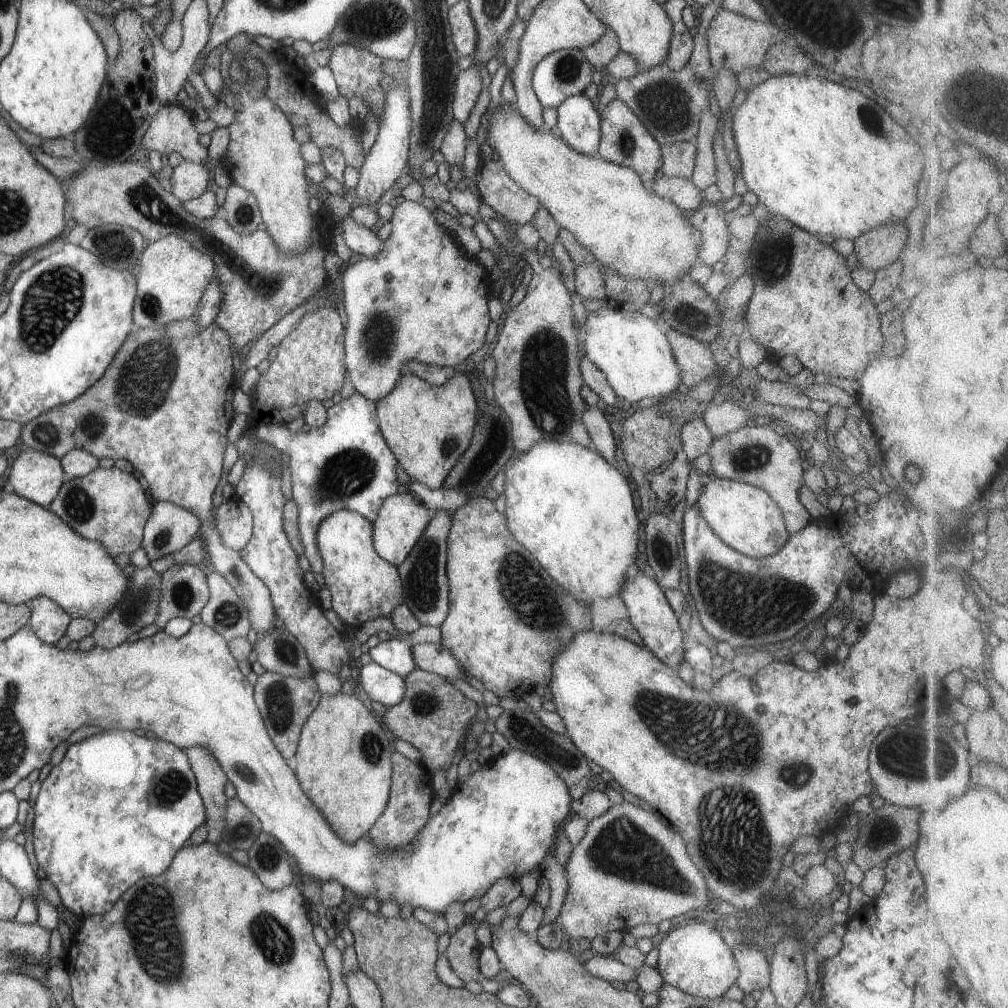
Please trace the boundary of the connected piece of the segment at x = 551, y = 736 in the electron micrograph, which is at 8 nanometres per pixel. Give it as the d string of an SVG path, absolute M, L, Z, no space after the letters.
M503 709L493 722L495 730L505 738L511 749L521 750L521 752L536 756L552 767L558 777L565 783L571 801L581 798L581 795L589 790L588 782L592 772L589 770L586 758L571 742L569 737L554 733L546 726L543 726L532 710L525 710L524 712L519 709Z

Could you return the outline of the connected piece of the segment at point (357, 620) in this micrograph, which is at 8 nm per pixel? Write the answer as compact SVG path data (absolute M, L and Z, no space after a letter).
M339 509L318 524L314 540L322 558L321 574L331 594L331 609L347 624L361 627L363 622L387 617L402 602L402 584L396 566L385 562L372 545L372 524L358 512Z

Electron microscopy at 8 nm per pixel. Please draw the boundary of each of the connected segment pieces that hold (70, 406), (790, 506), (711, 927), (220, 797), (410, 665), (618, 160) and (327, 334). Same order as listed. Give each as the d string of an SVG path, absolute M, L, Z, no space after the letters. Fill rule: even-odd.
M199 308L194 311L191 317L180 321L173 321L160 325L159 327L149 327L145 328L145 330L129 332L129 336L125 338L125 344L123 344L125 350L119 348L119 352L116 352L113 357L113 362L109 363L109 366L104 370L99 380L96 380L89 388L85 389L85 392L82 392L73 400L56 407L51 407L49 410L36 416L35 419L31 419L28 423L22 425L19 438L21 438L21 442L25 444L27 449L35 449L37 452L42 452L58 459L72 448L87 451L98 459L111 458L113 461L123 459L124 461L130 462L133 468L145 478L145 482L148 484L147 495L152 502L169 501L185 510L191 511L200 520L200 530L205 538L203 544L205 544L205 552L209 555L211 566L213 566L216 573L223 576L227 584L233 587L237 596L243 601L248 612L250 628L253 628L257 635L264 635L275 628L273 620L275 620L276 614L274 613L270 599L270 592L265 584L250 571L250 568L244 563L244 560L241 560L238 551L223 546L217 529L211 528L209 525L209 521L213 516L211 513L214 510L211 505L211 496L213 496L213 490L215 490L215 486L217 486L217 482L219 482L219 476L221 476L221 470L223 470L223 466L221 465L223 451L228 444L225 432L227 432L227 428L229 428L229 423L231 422L231 416L234 414L233 409L231 409L231 398L235 389L235 377L233 374L233 360L231 359L229 337L226 335L226 332L220 329L214 322L206 326L204 330L199 330L196 325L196 314L198 310ZM139 392L141 392L143 396L151 396L153 400L139 400Z
M761 421L758 426L743 426L712 440L707 452L711 459L707 476L739 481L764 490L780 508L788 533L795 534L811 521L798 499L797 490L804 484L798 451L789 434Z
M688 920L667 933L658 945L656 969L668 985L685 994L717 999L736 982L738 968L732 949L723 943L718 926L701 920Z
M193 745L184 750L190 769L196 780L196 789L204 804L206 814L204 825L208 830L206 841L216 845L225 826L224 814L227 798L223 795L223 786L228 778L224 770L204 748Z
M397 637L379 641L379 644L368 650L368 654L374 663L402 677L416 668L410 647Z
M610 100L603 110L597 110L600 118L600 141L597 156L610 163L630 168L642 180L651 180L662 165L660 144L649 134L643 123L621 100Z
M323 307L302 316L300 323L281 340L277 349L273 362L269 363L267 372L259 376L253 394L249 396L252 412L247 416L250 418L251 427L263 423L278 423L285 426L289 421L303 414L309 399L321 401L325 398L331 398L333 394L341 390L346 370L343 362L344 328L335 309Z

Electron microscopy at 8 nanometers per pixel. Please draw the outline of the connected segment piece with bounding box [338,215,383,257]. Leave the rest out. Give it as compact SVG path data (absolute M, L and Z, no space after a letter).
M349 215L341 220L338 224L342 226L342 239L353 253L372 257L382 249L383 241L371 229L355 224Z

